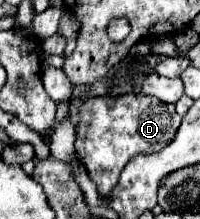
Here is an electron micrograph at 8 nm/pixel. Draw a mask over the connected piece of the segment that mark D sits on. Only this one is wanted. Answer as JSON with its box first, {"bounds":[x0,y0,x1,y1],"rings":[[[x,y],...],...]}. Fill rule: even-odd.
{"bounds":[75,95,181,197],"rings":[[[103,95],[91,97],[83,103],[81,121],[77,125],[75,153],[81,165],[85,165],[91,181],[97,185],[99,197],[111,193],[117,185],[123,167],[137,155],[157,153],[167,147],[181,125],[181,117],[175,111],[175,105],[161,103],[149,95]]]}

